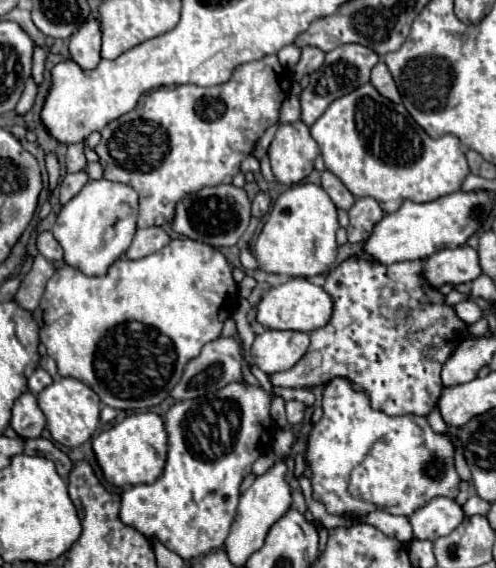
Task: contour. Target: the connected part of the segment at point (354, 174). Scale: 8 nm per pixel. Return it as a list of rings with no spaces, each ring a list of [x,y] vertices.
[[[371,83],[335,99],[315,125],[311,125],[311,135],[319,143],[325,167],[337,175],[355,197],[373,197],[385,213],[397,211],[405,199],[429,203],[443,195],[451,195],[461,189],[469,173],[461,141],[455,135],[443,135],[437,139],[429,137],[417,123],[413,127],[413,117],[403,105],[395,105],[383,97]]]

